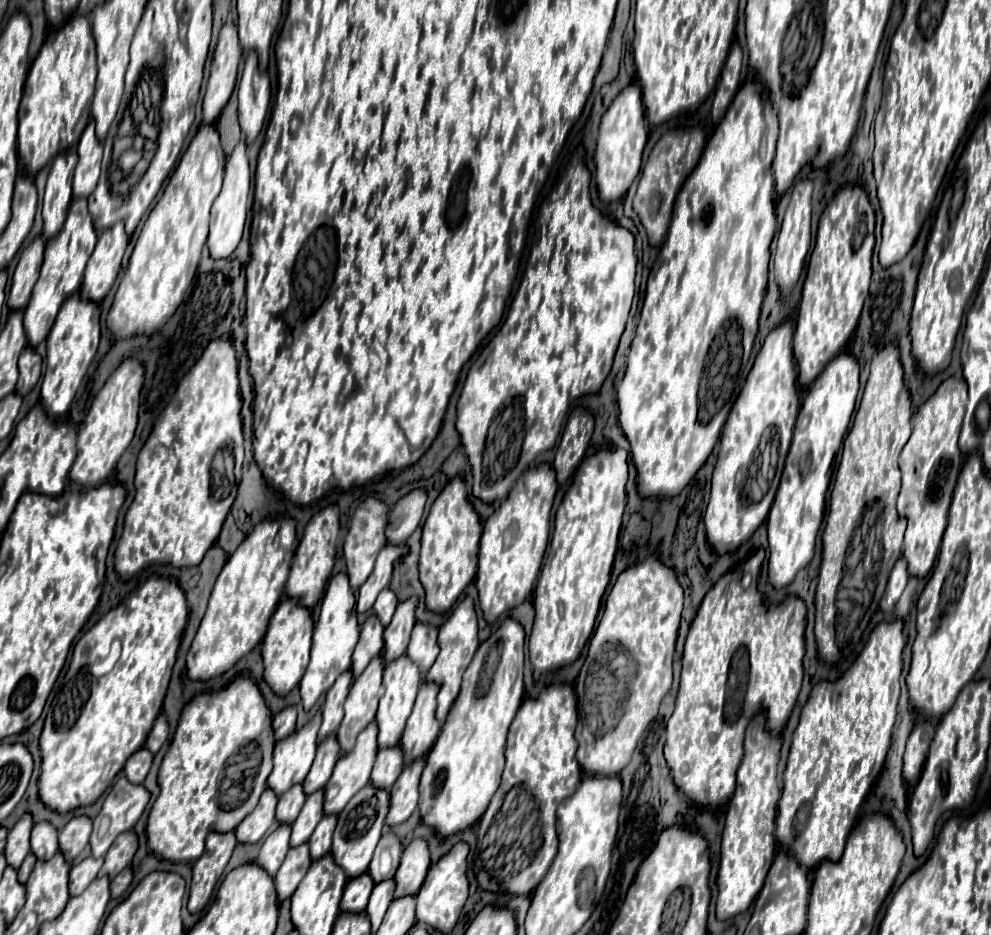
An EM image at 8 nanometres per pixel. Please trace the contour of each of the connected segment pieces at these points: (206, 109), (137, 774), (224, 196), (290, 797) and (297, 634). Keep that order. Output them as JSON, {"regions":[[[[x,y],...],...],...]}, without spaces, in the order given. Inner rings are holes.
{"regions":[[[[226,22],[224,28],[220,30],[208,88],[202,102],[204,124],[210,124],[210,126],[216,124],[218,116],[222,114],[222,108],[226,106],[226,100],[230,100],[230,94],[236,84],[240,58],[242,58],[242,48],[238,42],[238,28],[232,22]]],[[[140,748],[138,752],[134,752],[128,758],[128,762],[124,766],[124,774],[126,774],[126,778],[132,784],[142,784],[144,778],[146,778],[146,774],[148,774],[148,770],[150,770],[150,766],[152,766],[152,754],[150,754],[150,750]]],[[[240,140],[240,144],[234,148],[226,162],[226,172],[224,172],[224,186],[220,196],[216,198],[212,206],[212,218],[210,218],[210,236],[208,236],[208,248],[210,256],[214,260],[220,258],[230,258],[236,250],[236,246],[242,240],[244,232],[244,222],[248,214],[248,194],[250,194],[250,166],[248,166],[248,156],[246,156],[246,142]]],[[[300,784],[290,788],[286,794],[278,798],[278,808],[276,808],[276,820],[280,824],[292,824],[298,818],[298,812],[302,810],[302,804],[306,800],[306,794]]],[[[292,598],[282,600],[274,616],[270,618],[270,626],[262,642],[262,658],[264,658],[264,680],[274,690],[276,696],[286,696],[300,684],[306,672],[306,664],[310,662],[312,628],[314,628],[314,622],[312,622],[310,610],[300,606]]]]}

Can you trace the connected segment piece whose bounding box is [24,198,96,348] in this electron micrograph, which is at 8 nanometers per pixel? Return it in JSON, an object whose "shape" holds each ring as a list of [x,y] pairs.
{"shape":[[[84,198],[74,200],[70,206],[70,212],[68,212],[68,218],[64,222],[64,228],[60,230],[60,234],[56,238],[46,242],[40,278],[34,286],[30,304],[24,308],[24,330],[26,330],[26,338],[28,338],[30,348],[36,348],[40,342],[46,340],[46,336],[48,336],[48,332],[58,316],[62,302],[80,290],[82,274],[84,274],[86,262],[88,262],[94,246],[96,246],[96,230],[92,226],[88,204]]]}

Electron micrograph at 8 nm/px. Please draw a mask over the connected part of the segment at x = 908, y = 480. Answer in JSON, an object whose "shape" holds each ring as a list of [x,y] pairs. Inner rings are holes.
{"shape":[[[948,378],[936,390],[936,394],[918,408],[912,418],[912,436],[900,454],[902,468],[902,492],[898,498],[898,512],[906,518],[908,528],[904,536],[904,558],[908,562],[908,574],[924,578],[938,556],[942,534],[948,524],[948,508],[952,492],[962,470],[962,452],[958,448],[958,436],[962,416],[966,412],[966,382],[960,378]]]}

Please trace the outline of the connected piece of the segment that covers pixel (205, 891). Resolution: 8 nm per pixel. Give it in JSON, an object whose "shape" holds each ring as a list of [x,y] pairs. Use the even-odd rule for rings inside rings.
{"shape":[[[210,832],[208,834],[206,852],[194,864],[194,878],[190,884],[190,900],[188,900],[190,914],[202,912],[206,904],[210,902],[214,888],[232,856],[234,846],[236,846],[234,832],[228,832],[228,834]]]}

